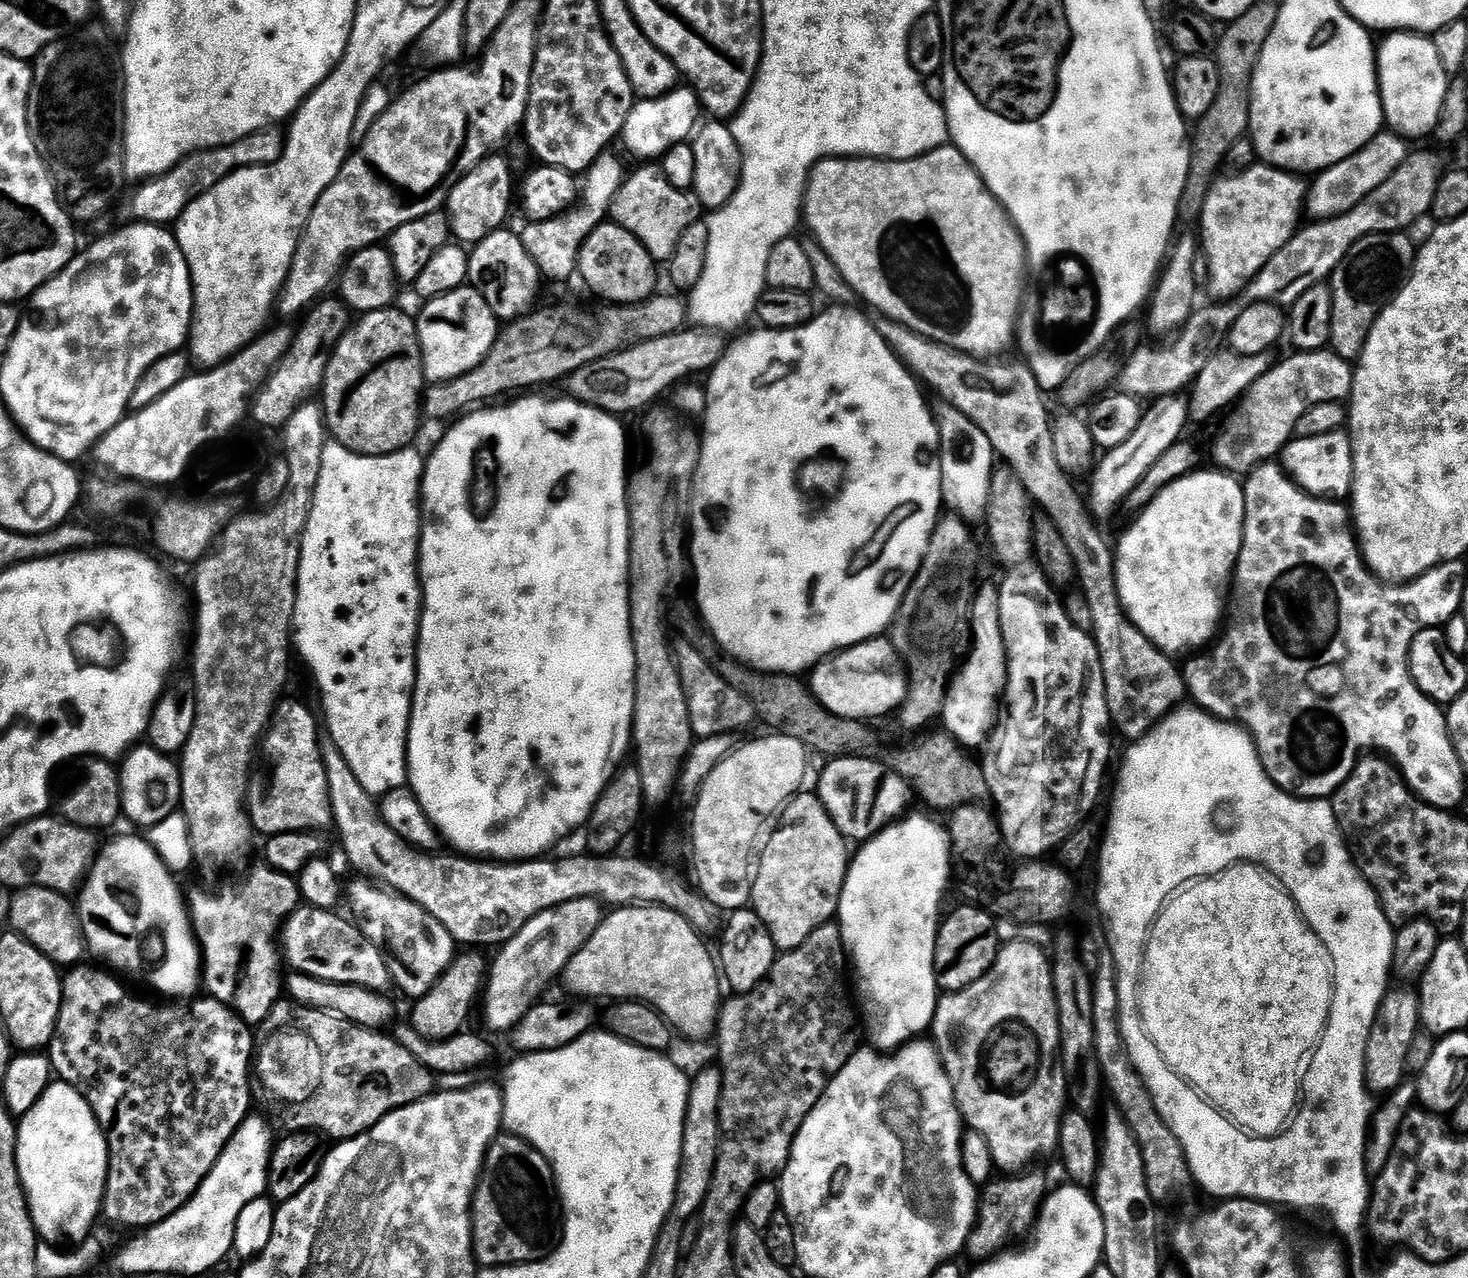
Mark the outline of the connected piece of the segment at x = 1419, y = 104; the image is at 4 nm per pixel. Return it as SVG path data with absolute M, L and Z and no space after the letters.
M1396 30L1384 40L1384 45L1379 45L1378 48L1378 79L1380 82L1380 98L1384 102L1384 106L1389 117L1397 116L1404 124L1409 124L1416 132L1429 132L1431 133L1435 129L1436 125L1440 123L1440 115L1442 114L1442 106L1446 102L1446 96L1448 94L1448 86L1450 83L1450 73L1444 68L1442 62L1442 55L1439 53L1439 46L1436 45L1435 39L1431 35L1421 34L1415 30Z

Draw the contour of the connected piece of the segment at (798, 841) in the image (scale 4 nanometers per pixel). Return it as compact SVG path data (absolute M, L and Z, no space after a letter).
M801 790L788 801L782 823L770 838L758 866L758 878L752 887L751 907L768 923L777 949L787 950L801 944L821 925L831 921L840 907L840 895L850 863L850 848L843 831L832 821L826 806L815 791Z

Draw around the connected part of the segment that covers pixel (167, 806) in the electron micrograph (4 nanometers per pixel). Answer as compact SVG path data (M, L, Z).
M144 742L133 747L119 765L123 815L129 816L134 823L141 824L144 830L150 830L164 820L173 819L177 815L176 807L181 807L184 798L184 773L181 765L172 760L175 759L169 753Z

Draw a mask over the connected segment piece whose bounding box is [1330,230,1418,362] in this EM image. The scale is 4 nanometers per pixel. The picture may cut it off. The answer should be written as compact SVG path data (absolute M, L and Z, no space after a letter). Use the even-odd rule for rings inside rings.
M1401 230L1399 232L1372 232L1369 236L1363 236L1358 242L1354 242L1354 246L1350 246L1346 258L1342 258L1342 262L1330 277L1332 297L1335 300L1331 347L1349 362L1360 357L1366 346L1366 338L1374 322L1379 318L1380 312L1385 304L1396 295L1398 289L1404 285L1404 281L1411 276L1412 269L1416 267L1418 244L1408 235L1407 231Z

